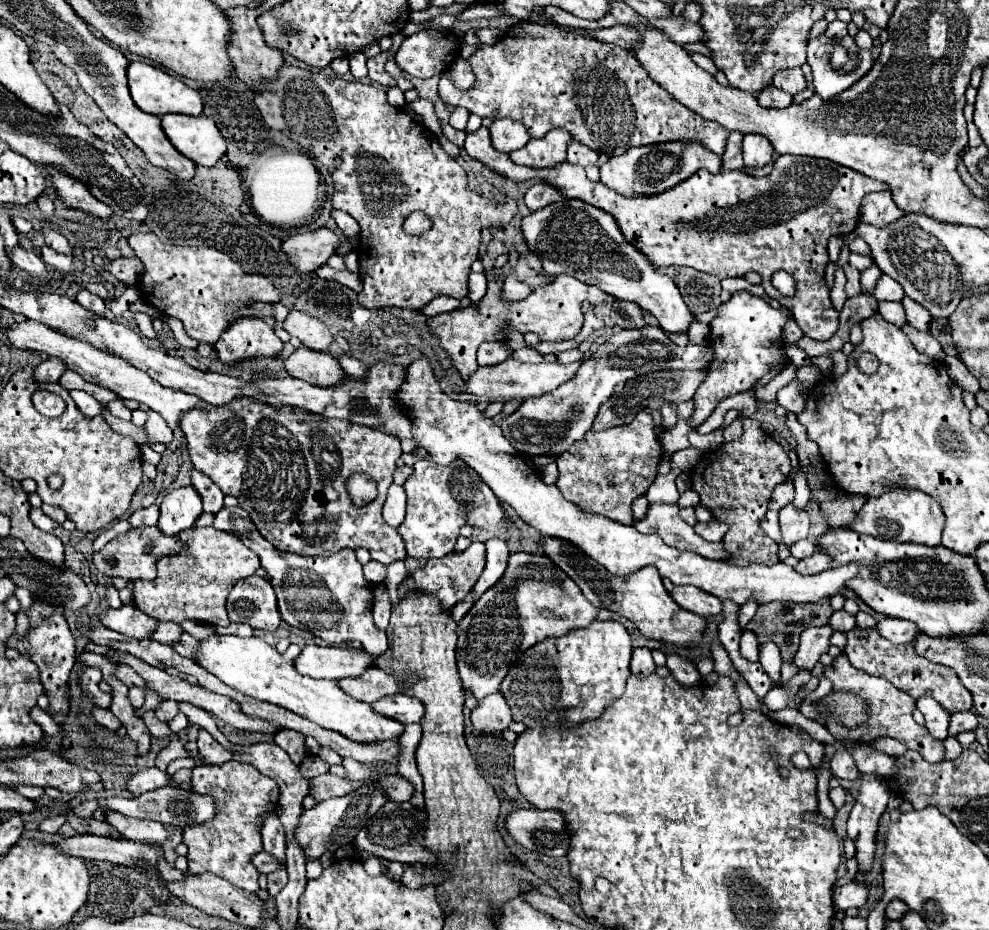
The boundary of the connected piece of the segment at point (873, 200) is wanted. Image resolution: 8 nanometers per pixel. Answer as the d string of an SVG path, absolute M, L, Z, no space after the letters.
M889 190L871 192L861 202L861 218L859 220L865 224L873 224L877 228L883 228L901 216L903 216L903 210L897 208Z

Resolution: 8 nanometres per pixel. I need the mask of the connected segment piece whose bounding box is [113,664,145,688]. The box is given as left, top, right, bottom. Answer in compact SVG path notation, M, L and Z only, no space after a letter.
M119 664L117 668L115 668L115 678L119 680L119 682L123 682L125 686L137 686L137 688L145 688L145 682L141 680L141 676L137 674L137 672L133 672L133 668L129 668L129 666L125 666L125 664Z

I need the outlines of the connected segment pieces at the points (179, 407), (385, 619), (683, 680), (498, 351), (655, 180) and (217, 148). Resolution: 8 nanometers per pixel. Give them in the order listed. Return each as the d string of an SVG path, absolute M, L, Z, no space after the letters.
M25 320L21 324L13 324L11 328L7 328L7 338L15 348L37 350L37 352L45 352L49 356L61 358L63 362L69 364L71 370L79 372L87 382L99 384L99 386L115 392L119 398L133 398L133 400L149 406L151 410L159 412L165 418L165 422L171 426L171 430L175 430L179 426L181 418L189 410L205 408L205 402L199 396L191 396L191 394L185 394L183 390L175 390L175 388L165 388L157 380L153 380L147 372L141 372L141 370L133 368L129 362L125 362L117 356L105 354L105 352L101 352L101 350L97 350L91 344L85 344L81 340L73 340L69 336L63 336L61 332L55 332L55 330L51 330L49 326L45 326L41 322Z
M379 586L375 590L375 606L373 606L373 622L377 624L379 630L385 630L389 624L389 614L391 614L391 602L389 602L389 594L383 586Z
M677 654L667 656L667 668L675 676L675 680L681 686L685 686L685 688L691 688L691 686L695 686L695 684L701 682L701 676L699 676L697 668L689 660L685 660L685 658L677 656Z
M483 342L477 350L477 362L479 366L493 366L501 364L507 358L513 356L513 350L507 342Z
M665 142L665 144L655 144L655 146L637 146L629 148L621 156L609 158L601 168L599 168L599 178L603 184L613 188L615 192L623 196L655 196L661 194L679 182L687 180L693 176L697 170L709 170L713 174L721 172L721 156L709 152L697 142Z
M165 114L161 122L171 144L199 166L215 166L227 150L219 128L207 116Z

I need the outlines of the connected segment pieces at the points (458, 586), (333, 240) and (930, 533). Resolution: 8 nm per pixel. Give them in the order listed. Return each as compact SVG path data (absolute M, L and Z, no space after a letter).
M473 542L463 554L451 554L451 556L443 556L437 560L427 560L427 564L423 568L415 570L415 574L407 576L399 584L399 596L405 598L409 592L433 594L439 598L439 602L445 610L451 610L457 602L461 602L473 590L483 568L485 568L485 544Z
M319 228L313 232L297 234L287 238L281 244L281 250L287 254L289 264L297 268L297 272L315 272L319 266L327 262L331 254L339 248L339 236L329 228Z
M895 488L885 496L869 498L863 504L861 512L849 522L849 528L859 534L869 534L889 542L913 542L923 546L939 546L943 526L945 526L945 514L941 512L937 500L919 490L905 490L905 488Z

